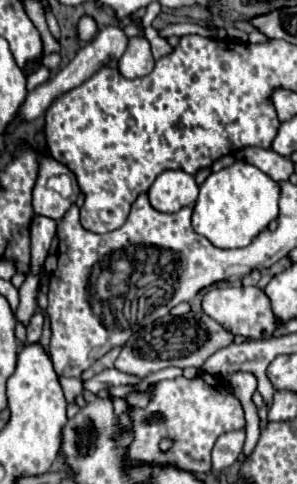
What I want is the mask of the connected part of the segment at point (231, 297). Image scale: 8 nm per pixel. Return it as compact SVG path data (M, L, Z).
M215 286L203 298L203 312L219 322L233 336L243 336L251 340L267 340L277 330L277 316L271 310L271 300L257 286Z

